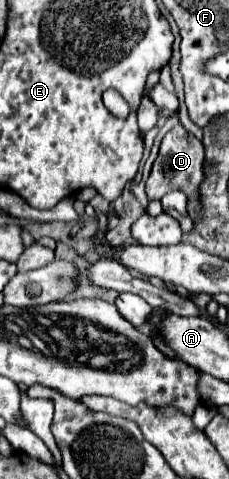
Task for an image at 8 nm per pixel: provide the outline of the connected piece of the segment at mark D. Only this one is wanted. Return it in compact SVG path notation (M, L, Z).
M176 124L164 138L158 152L158 158L152 166L150 178L146 182L146 194L150 200L162 200L170 190L182 190L188 196L188 216L198 222L202 218L202 196L200 186L204 182L204 146L192 134L184 130L182 124Z

